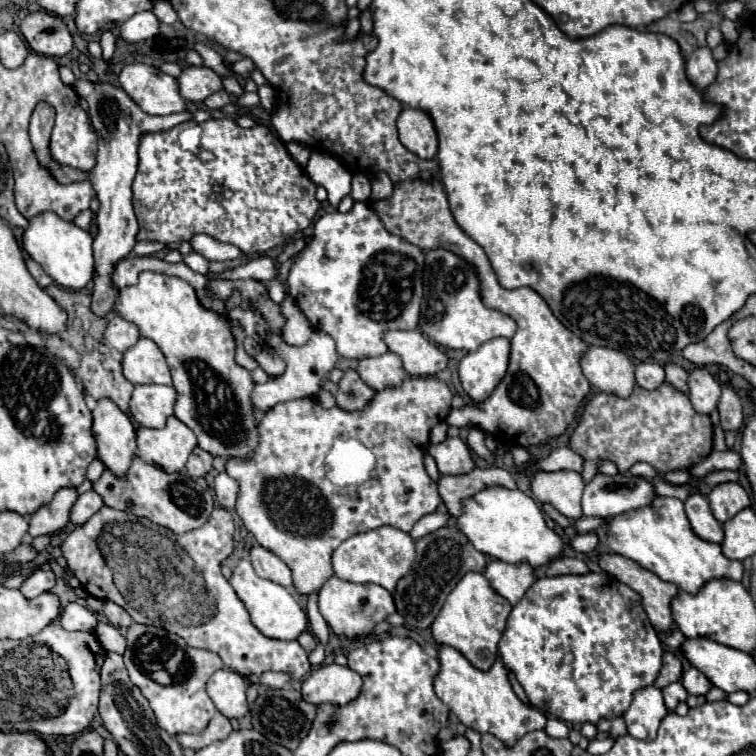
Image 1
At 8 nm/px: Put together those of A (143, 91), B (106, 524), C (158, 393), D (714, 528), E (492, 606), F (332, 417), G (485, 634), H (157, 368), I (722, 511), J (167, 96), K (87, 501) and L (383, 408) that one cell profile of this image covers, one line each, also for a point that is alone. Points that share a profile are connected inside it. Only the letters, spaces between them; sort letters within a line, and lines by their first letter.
A J
B
C
D
E G
F L
H
I
K

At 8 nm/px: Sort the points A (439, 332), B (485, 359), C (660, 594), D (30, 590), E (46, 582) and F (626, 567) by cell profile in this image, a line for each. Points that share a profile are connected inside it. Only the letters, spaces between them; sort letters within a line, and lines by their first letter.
A
B
C F
D E

